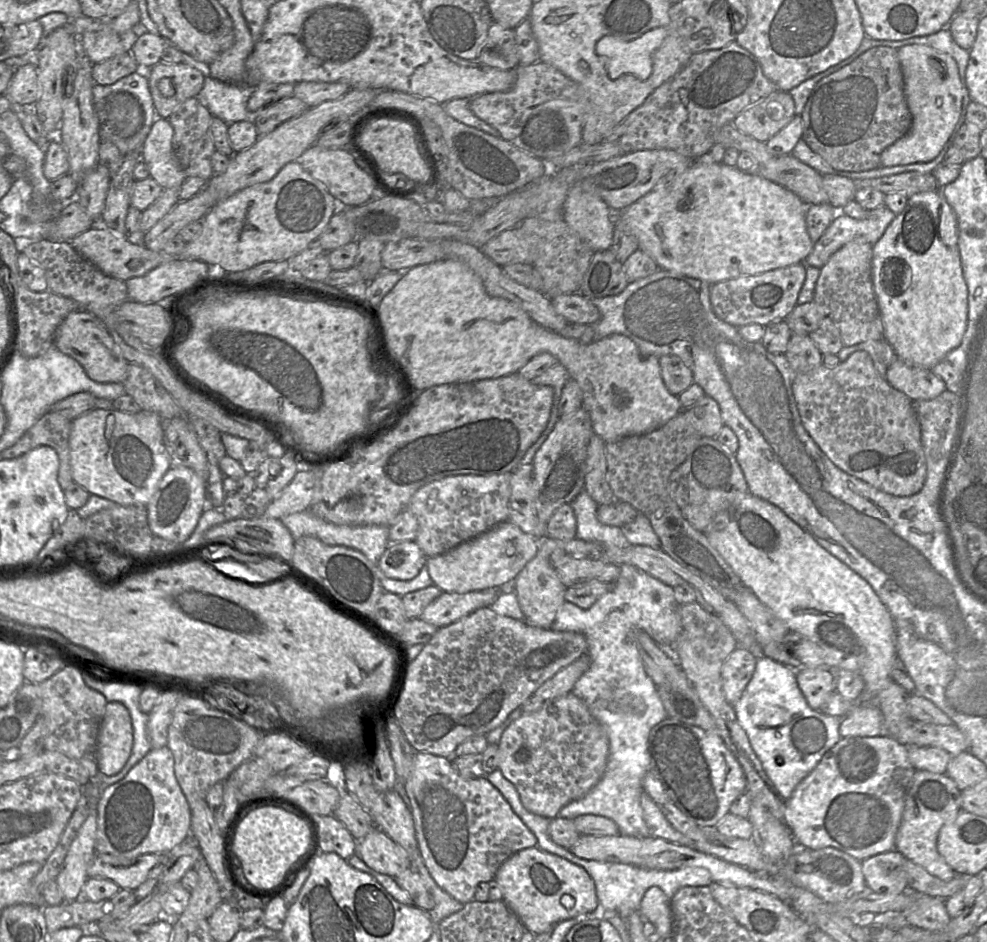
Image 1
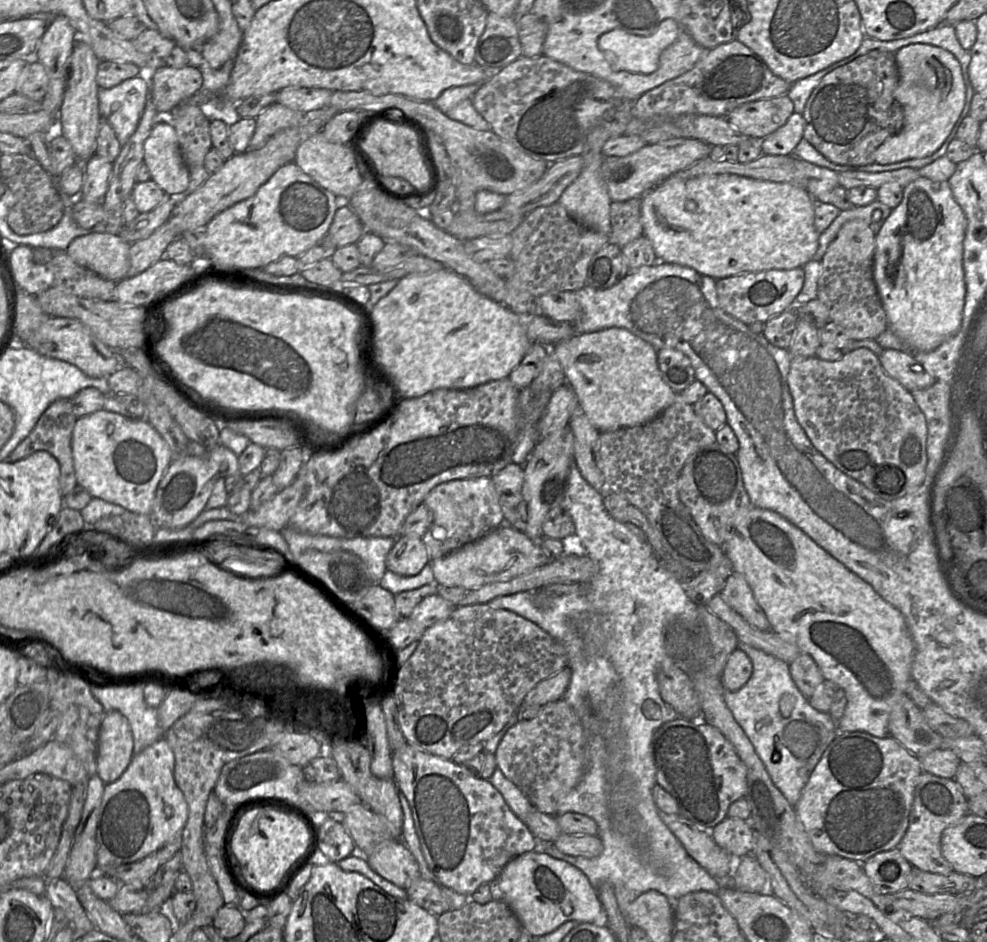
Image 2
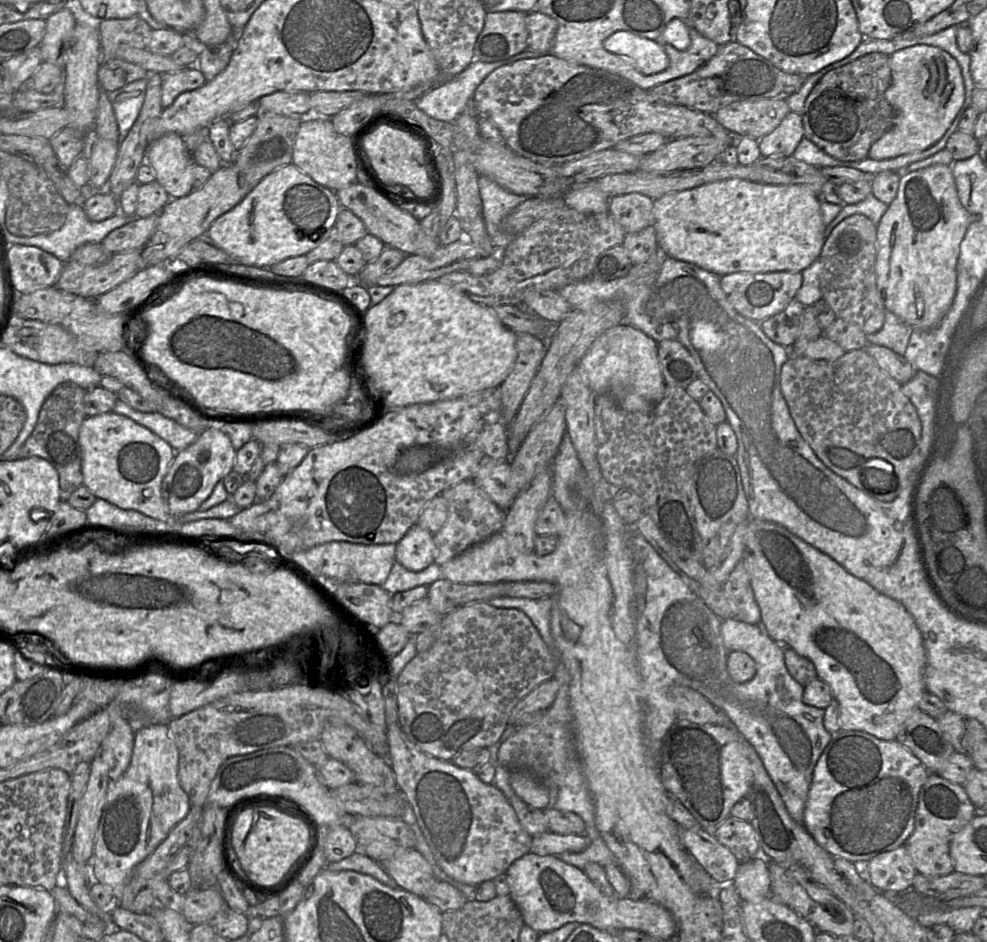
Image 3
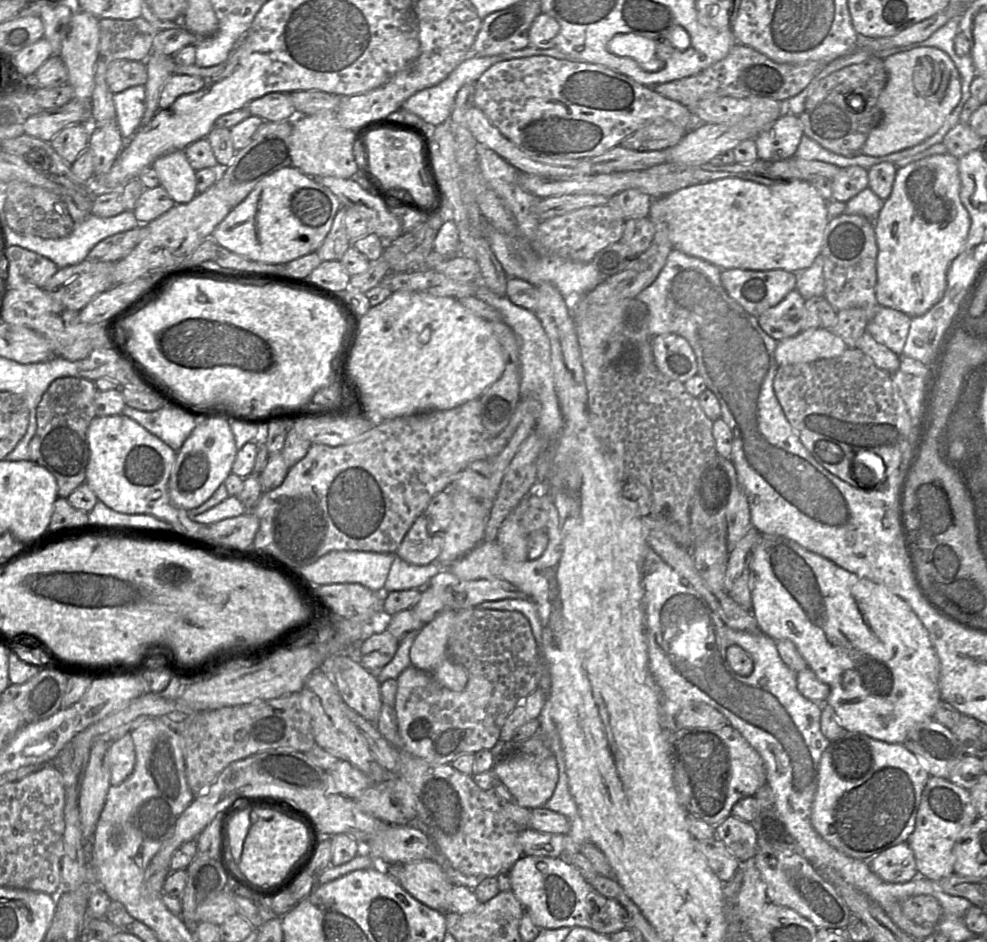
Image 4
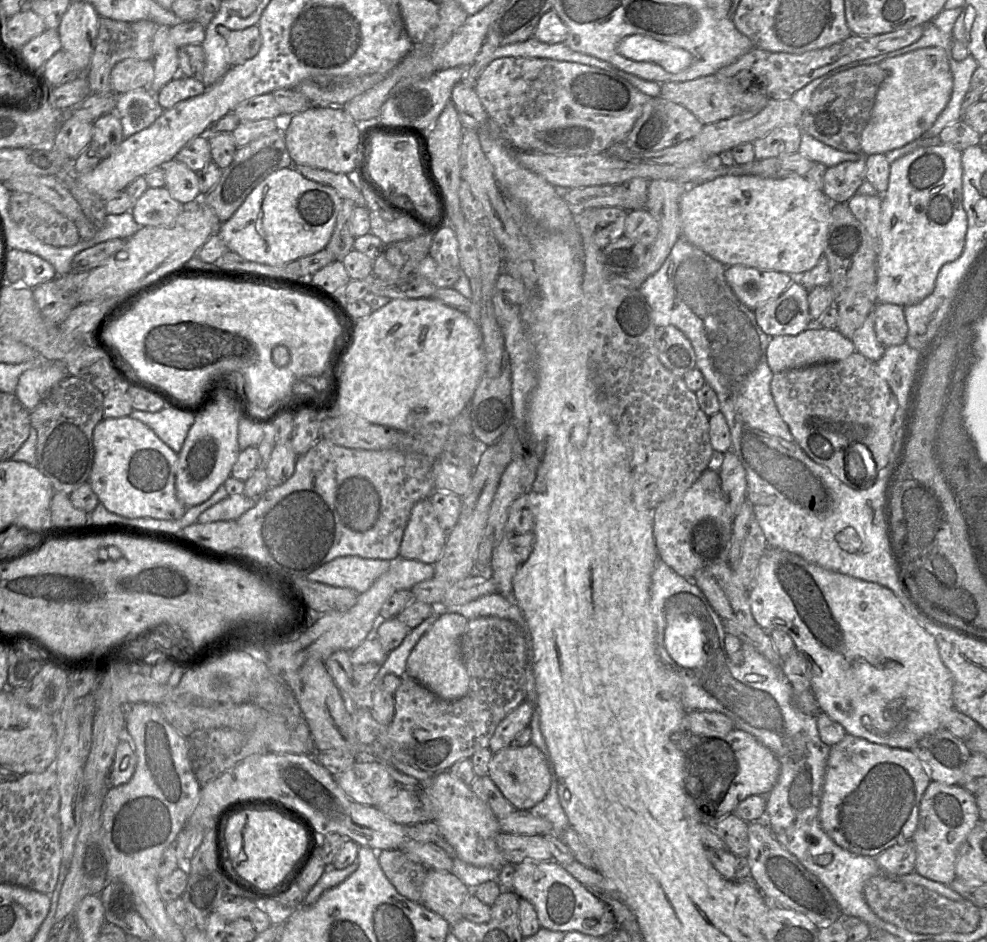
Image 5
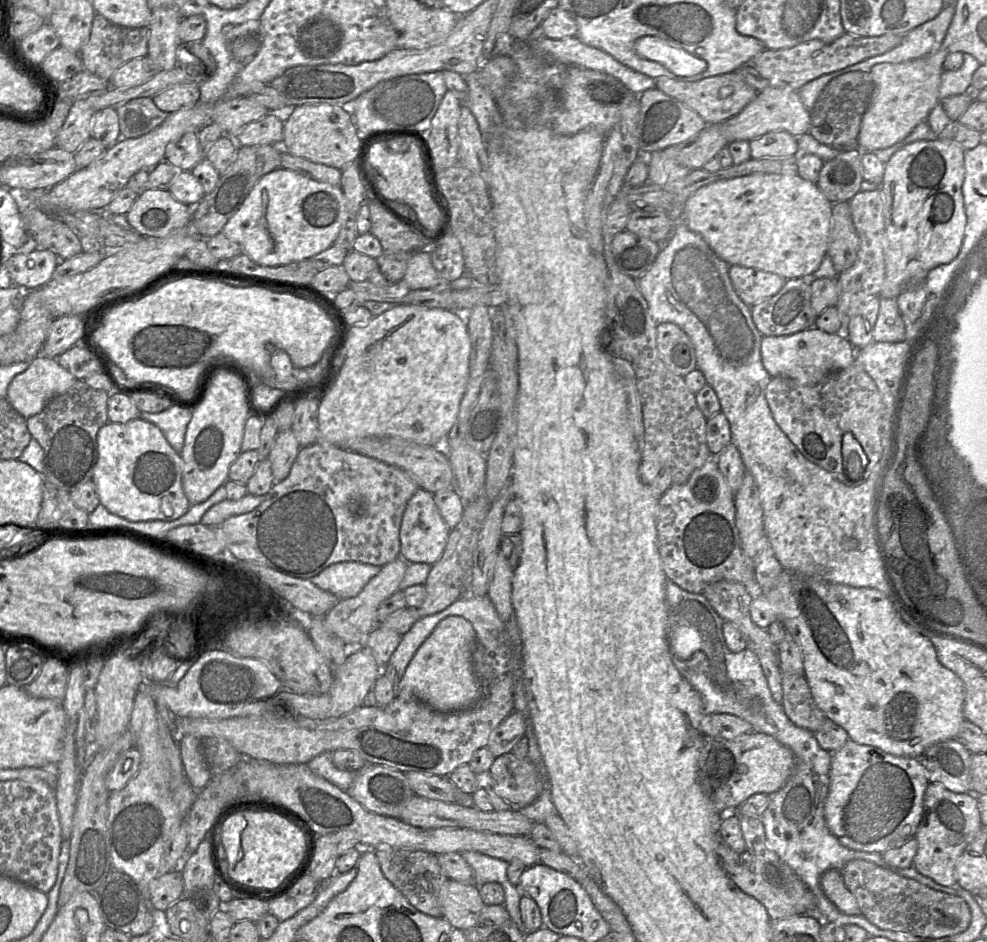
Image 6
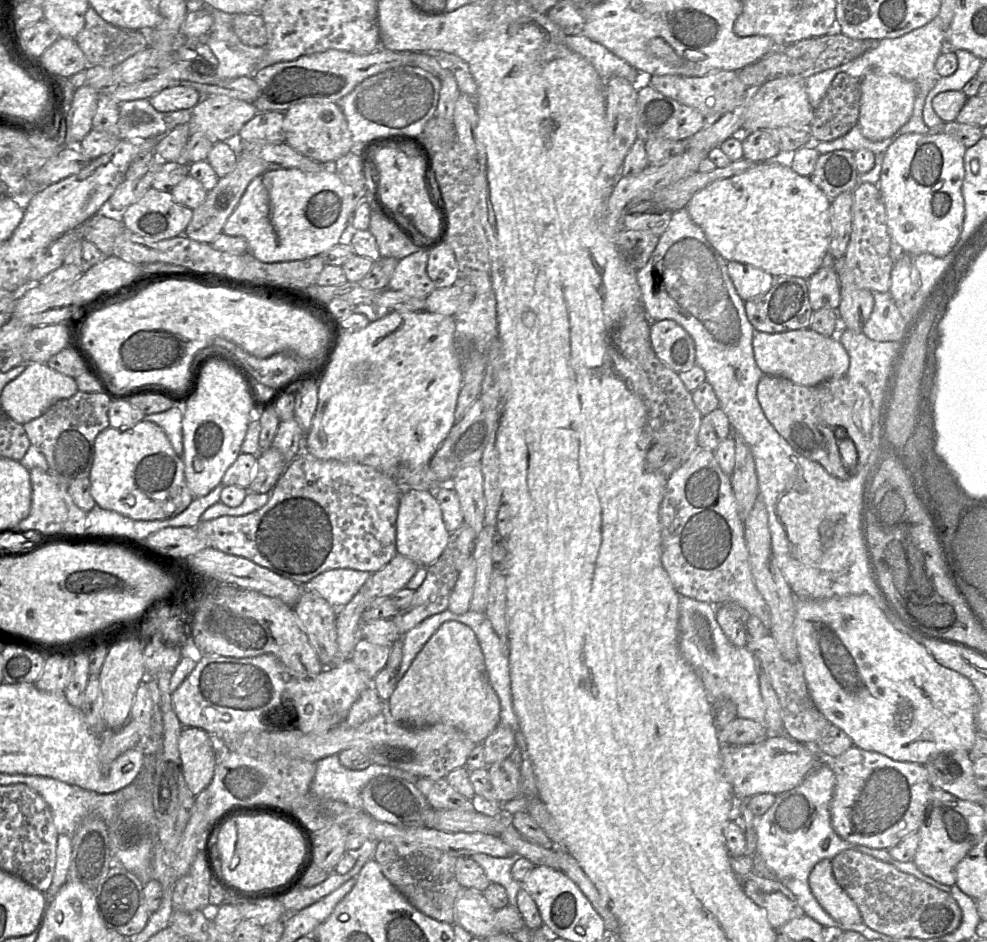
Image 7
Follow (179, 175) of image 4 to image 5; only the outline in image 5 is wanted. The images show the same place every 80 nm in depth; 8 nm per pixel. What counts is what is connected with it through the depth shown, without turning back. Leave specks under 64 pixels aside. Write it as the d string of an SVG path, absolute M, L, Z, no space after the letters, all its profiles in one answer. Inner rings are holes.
M175 158L161 166L165 174L165 187L170 195L186 206L197 203L202 197L196 173Z

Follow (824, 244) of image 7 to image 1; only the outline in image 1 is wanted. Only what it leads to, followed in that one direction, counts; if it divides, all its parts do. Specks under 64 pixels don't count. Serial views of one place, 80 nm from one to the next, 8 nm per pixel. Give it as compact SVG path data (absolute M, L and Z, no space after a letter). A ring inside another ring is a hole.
M693 161L685 169L670 173L661 178L648 193L636 202L630 204L620 212L613 212L613 217L615 226L635 236L638 240L638 248L649 255L656 262L659 269L674 271L691 278L706 281L713 285L721 281L741 276L758 275L770 270L805 262L814 247L814 243L810 239L806 226L806 215L809 205L813 204L805 203L789 189L767 180L756 173L747 173L741 171L736 166L731 167L722 162Z

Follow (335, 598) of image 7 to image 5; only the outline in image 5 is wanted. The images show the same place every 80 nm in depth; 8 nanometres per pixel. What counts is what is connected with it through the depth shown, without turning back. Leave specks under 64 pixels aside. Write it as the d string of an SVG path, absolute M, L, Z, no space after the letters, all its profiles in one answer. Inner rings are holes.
M345 556L323 564L309 573L306 578L312 582L348 588L362 594L380 576L388 572L390 567L391 561L389 560Z

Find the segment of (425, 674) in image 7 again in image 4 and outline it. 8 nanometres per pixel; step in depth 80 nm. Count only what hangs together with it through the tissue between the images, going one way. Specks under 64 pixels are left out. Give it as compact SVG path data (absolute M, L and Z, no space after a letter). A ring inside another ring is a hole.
M445 610L432 621L425 624L419 631L411 646L409 657L411 666L428 672L444 687L451 691L460 692L466 688L468 673L464 666L453 662L448 656L448 640L457 611Z

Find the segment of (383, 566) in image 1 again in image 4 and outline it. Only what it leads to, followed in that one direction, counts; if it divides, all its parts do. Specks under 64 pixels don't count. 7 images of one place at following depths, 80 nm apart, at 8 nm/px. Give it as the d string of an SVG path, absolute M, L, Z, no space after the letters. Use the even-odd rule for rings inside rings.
M421 514L416 518L395 553L409 564L428 565L436 562L443 542L443 533L431 533L428 530L426 516Z

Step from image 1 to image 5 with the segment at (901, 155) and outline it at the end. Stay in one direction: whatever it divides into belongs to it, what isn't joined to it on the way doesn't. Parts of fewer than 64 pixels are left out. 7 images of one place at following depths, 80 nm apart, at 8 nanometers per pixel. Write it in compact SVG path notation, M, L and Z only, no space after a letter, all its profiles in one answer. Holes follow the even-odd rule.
M941 47L920 48L879 63L885 72L868 123L861 134L862 155L885 154L921 137L947 106L953 76L947 53Z

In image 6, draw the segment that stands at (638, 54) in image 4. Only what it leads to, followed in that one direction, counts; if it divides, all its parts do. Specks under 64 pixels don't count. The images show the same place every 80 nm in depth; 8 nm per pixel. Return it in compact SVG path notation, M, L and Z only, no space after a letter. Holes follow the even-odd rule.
M656 36L639 38L635 43L635 51L645 58L663 64L677 77L694 75L705 68L705 63L700 58Z

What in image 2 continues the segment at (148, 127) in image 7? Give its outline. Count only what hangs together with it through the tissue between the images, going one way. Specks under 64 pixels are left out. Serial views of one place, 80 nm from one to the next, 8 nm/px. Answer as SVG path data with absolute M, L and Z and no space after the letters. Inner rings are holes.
M140 69L140 74L127 79L110 89L99 89L98 102L101 118L113 128L117 139L124 145L135 132L150 96L149 73Z

